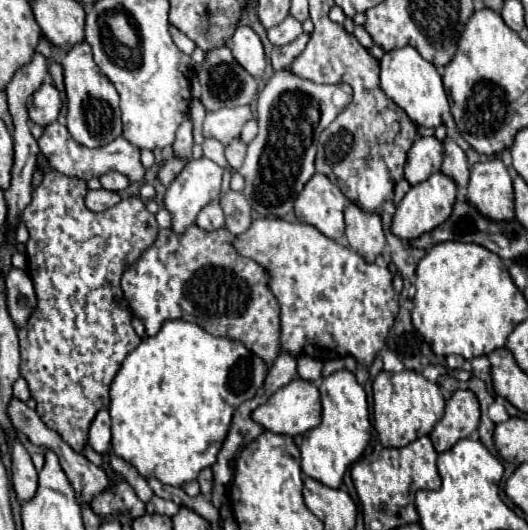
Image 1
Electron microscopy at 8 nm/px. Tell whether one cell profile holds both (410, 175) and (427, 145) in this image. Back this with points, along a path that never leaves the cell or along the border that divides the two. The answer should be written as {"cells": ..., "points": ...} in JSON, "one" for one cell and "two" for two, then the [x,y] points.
{"cells":"one","points":[[415,160]]}

